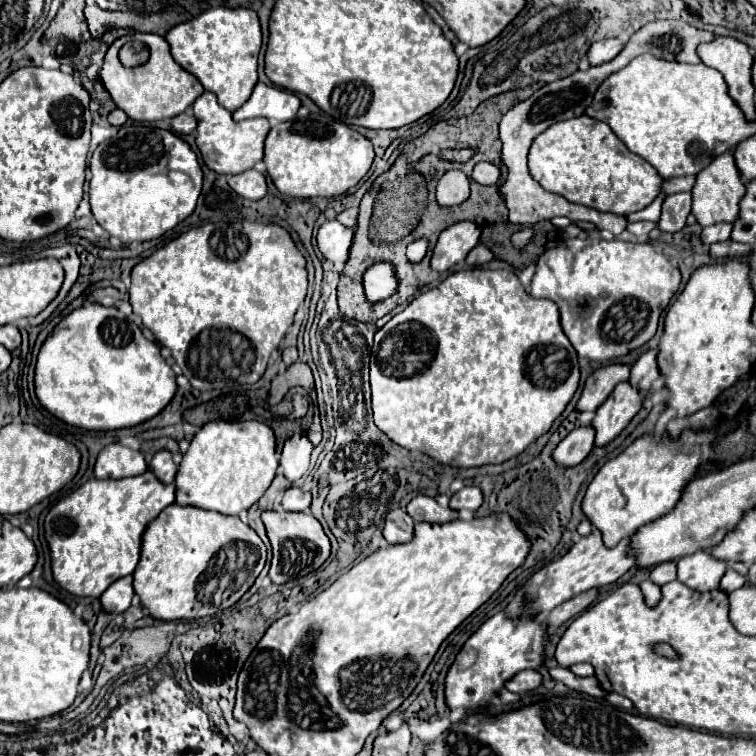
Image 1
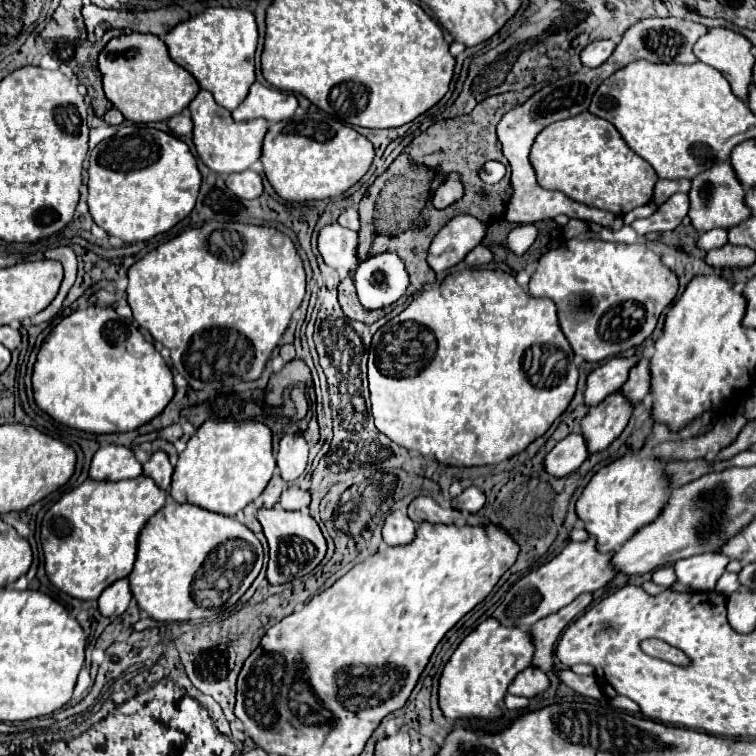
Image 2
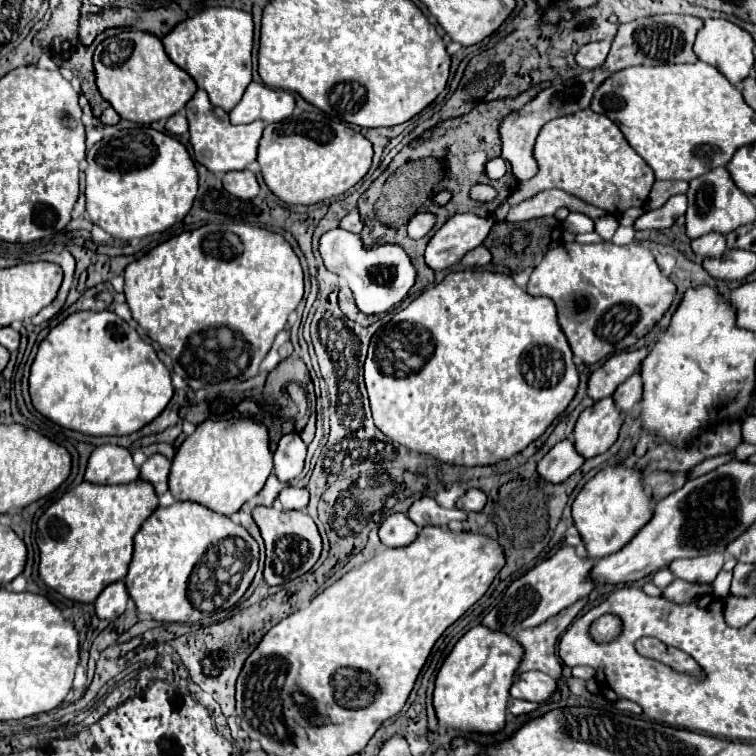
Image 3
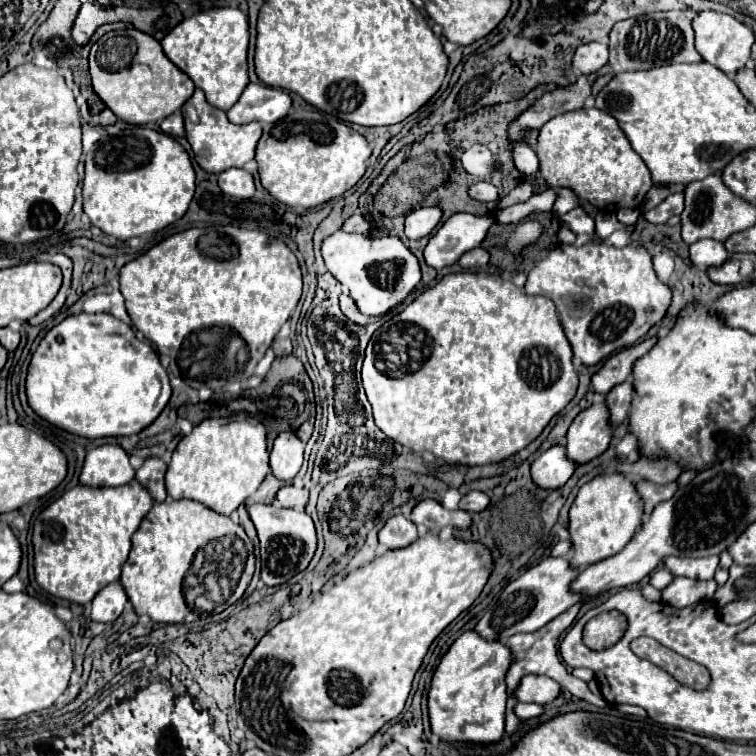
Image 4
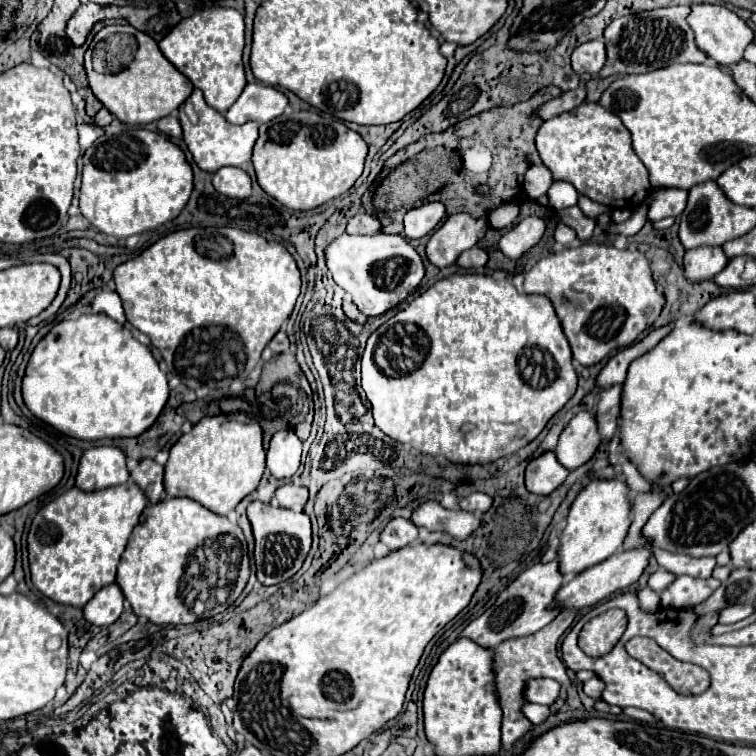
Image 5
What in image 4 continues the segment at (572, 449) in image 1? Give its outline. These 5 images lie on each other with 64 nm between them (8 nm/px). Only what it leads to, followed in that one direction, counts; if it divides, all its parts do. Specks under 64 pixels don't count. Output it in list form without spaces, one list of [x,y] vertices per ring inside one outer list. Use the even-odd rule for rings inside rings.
[[[552,446],[532,462],[532,478],[540,488],[560,488],[576,470],[576,462],[568,460],[564,446]]]

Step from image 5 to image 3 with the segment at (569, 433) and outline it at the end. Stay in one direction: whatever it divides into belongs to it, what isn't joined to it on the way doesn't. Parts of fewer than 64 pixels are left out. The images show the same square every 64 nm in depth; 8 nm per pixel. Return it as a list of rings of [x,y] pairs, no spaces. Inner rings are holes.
[[[610,398],[598,400],[594,406],[586,408],[574,428],[576,450],[584,458],[594,458],[606,452],[618,438],[618,432],[624,424],[622,412],[616,408],[616,402]]]

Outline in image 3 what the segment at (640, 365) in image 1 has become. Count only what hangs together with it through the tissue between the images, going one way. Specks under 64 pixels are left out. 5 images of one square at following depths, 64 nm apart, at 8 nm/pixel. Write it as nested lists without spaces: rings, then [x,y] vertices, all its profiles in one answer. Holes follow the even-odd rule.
[[[636,370],[624,384],[620,384],[620,388],[616,388],[616,392],[612,394],[612,398],[616,400],[616,406],[628,414],[628,410],[632,410],[636,404],[640,404],[640,396],[642,396],[642,380],[640,380],[640,370]]]

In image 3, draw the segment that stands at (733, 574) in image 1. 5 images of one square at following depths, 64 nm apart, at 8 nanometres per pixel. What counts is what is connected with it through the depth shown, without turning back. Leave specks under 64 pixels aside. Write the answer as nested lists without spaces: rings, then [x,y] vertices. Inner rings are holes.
[[[722,570],[722,572],[718,574],[718,578],[714,580],[714,584],[712,584],[714,594],[726,598],[726,596],[730,594],[730,584],[732,584],[732,572],[724,572],[724,570]]]

